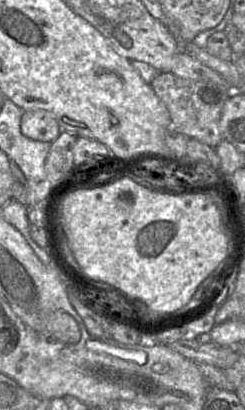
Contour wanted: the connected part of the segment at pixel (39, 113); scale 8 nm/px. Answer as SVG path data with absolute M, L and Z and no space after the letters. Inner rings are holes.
M26 110L21 118L21 132L35 141L52 143L61 133L55 115L47 110Z

